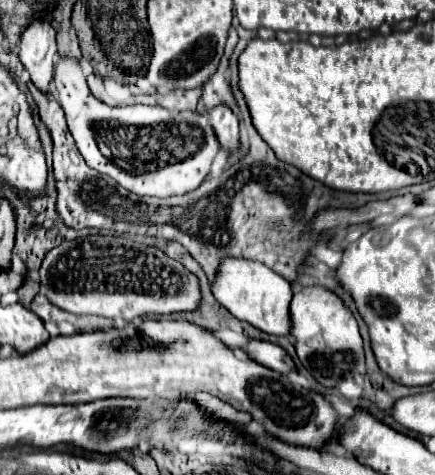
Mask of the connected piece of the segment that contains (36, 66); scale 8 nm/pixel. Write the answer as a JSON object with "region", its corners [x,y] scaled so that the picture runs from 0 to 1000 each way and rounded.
{"region":[[[74,48],[74,57],[64,57],[46,82],[46,128],[97,200],[124,196],[115,183],[129,128],[124,74],[129,65],[124,57],[110,57],[110,48]]]}

